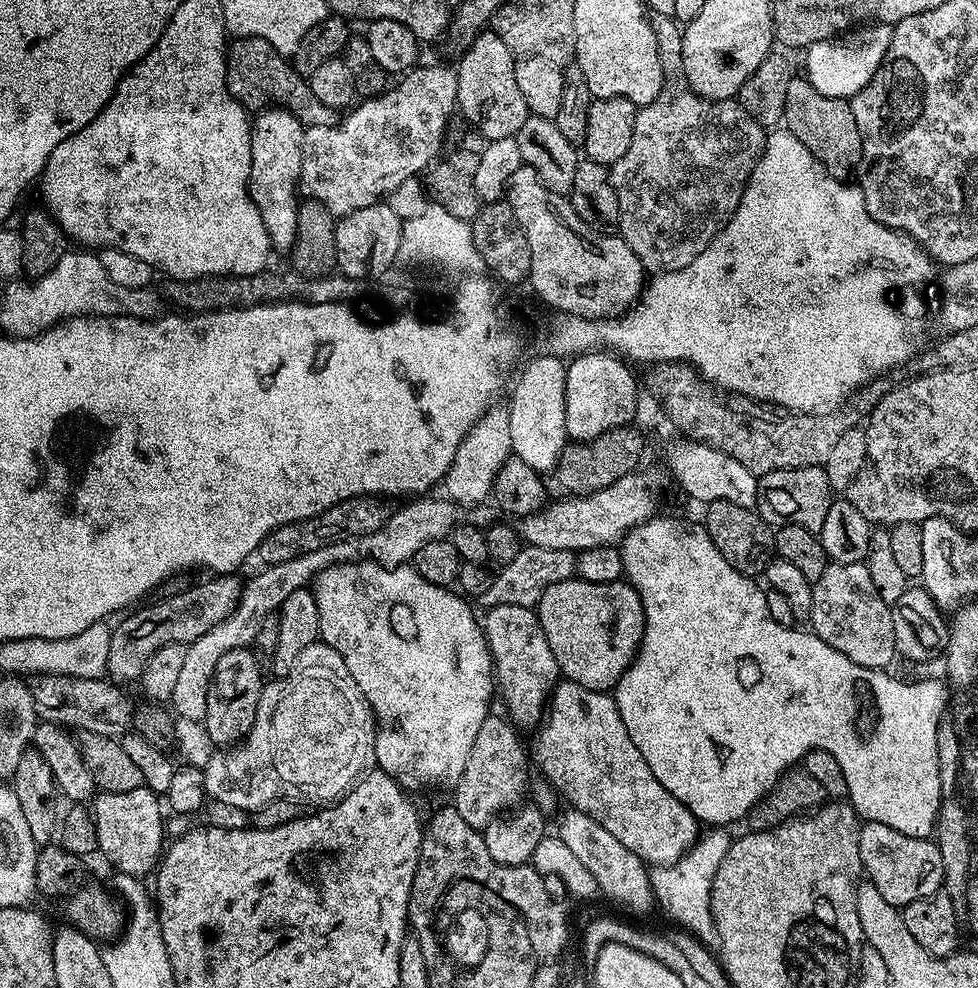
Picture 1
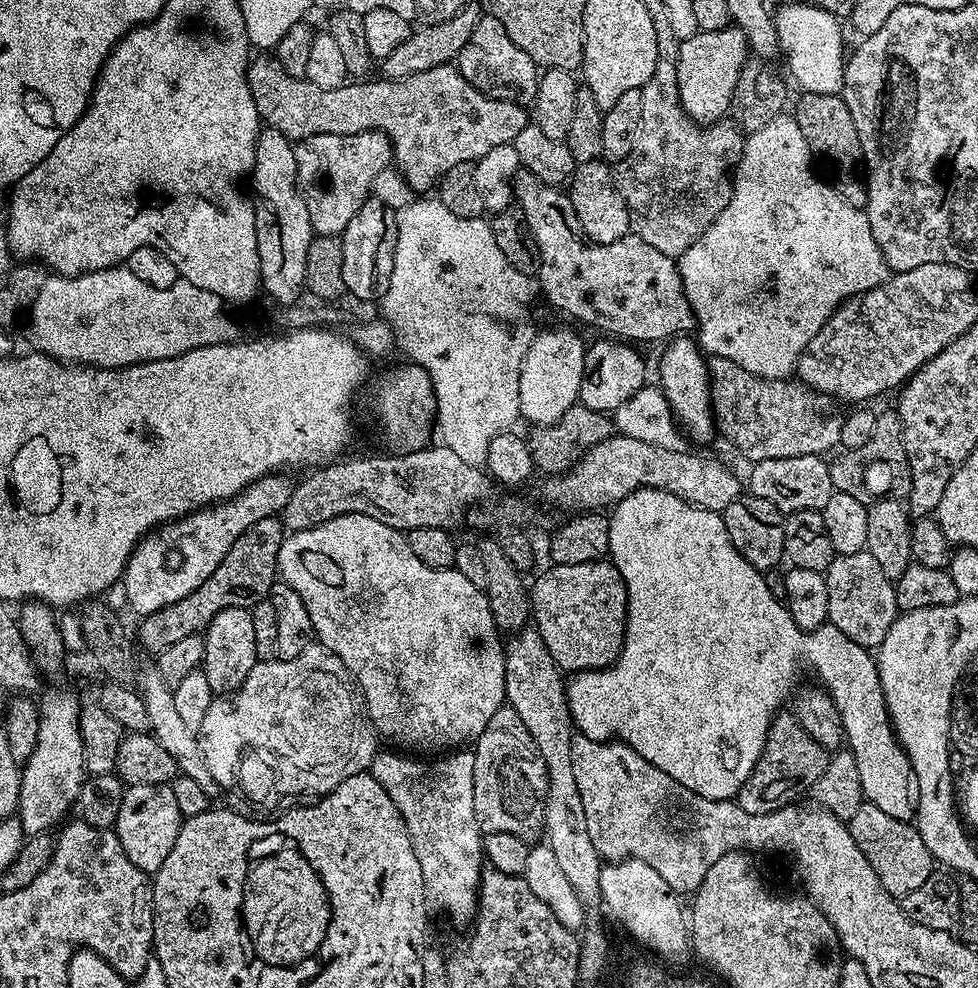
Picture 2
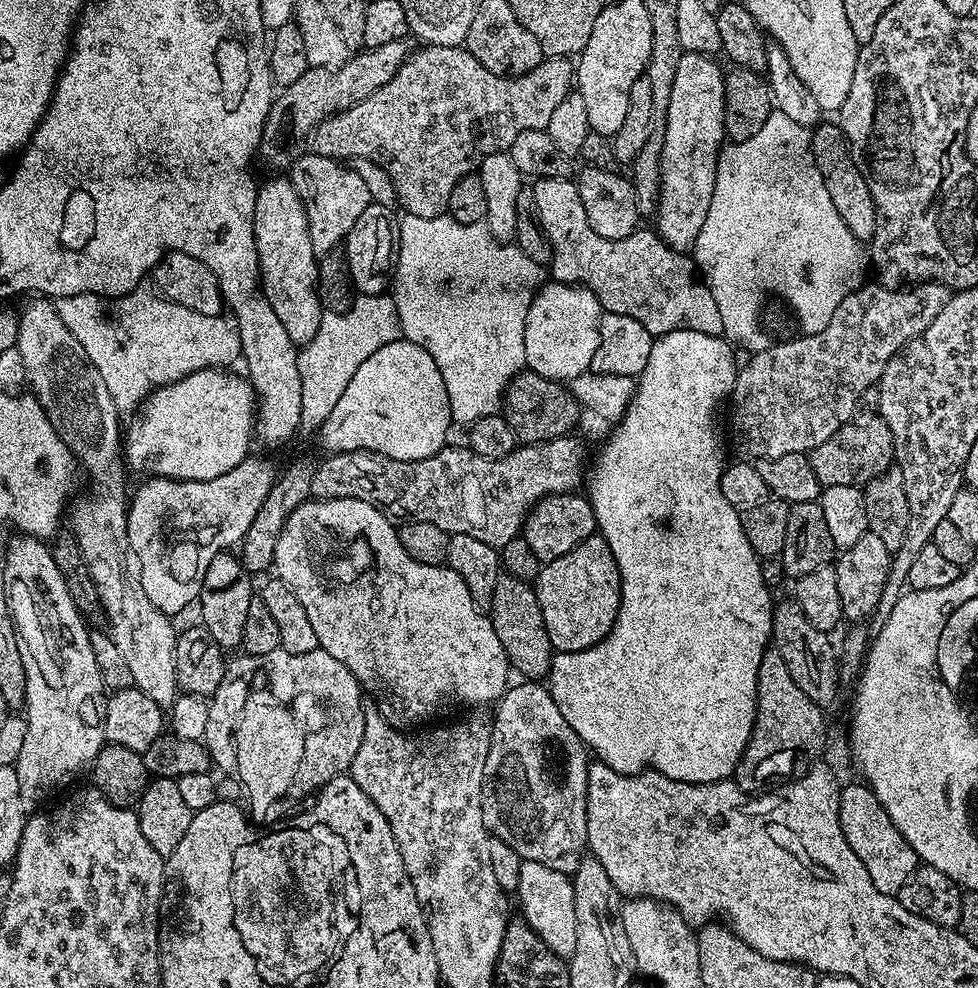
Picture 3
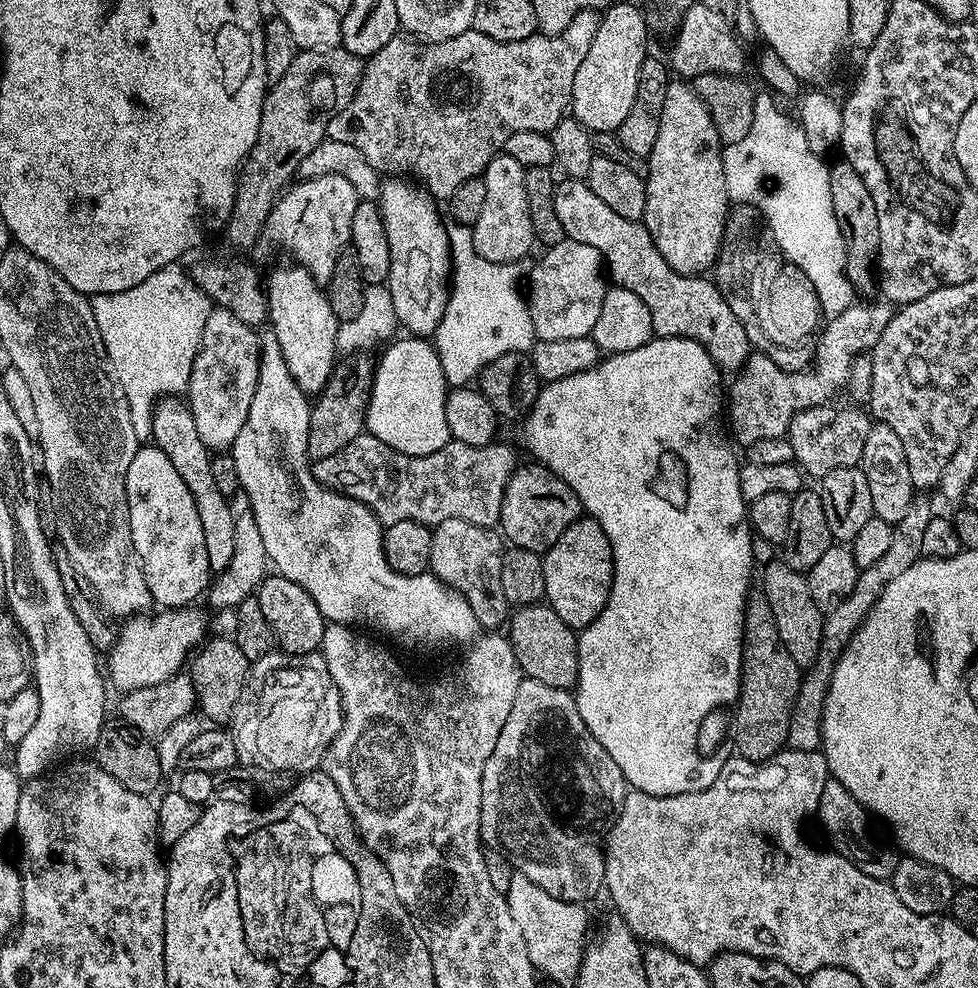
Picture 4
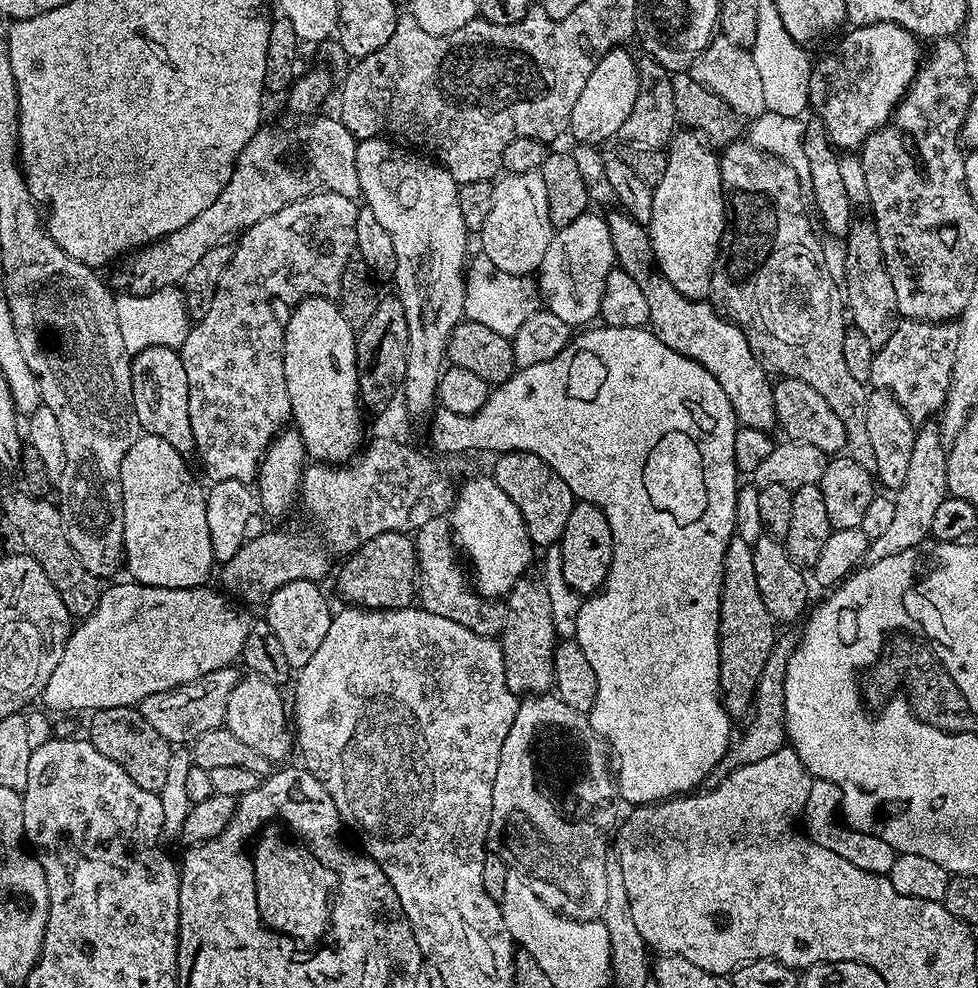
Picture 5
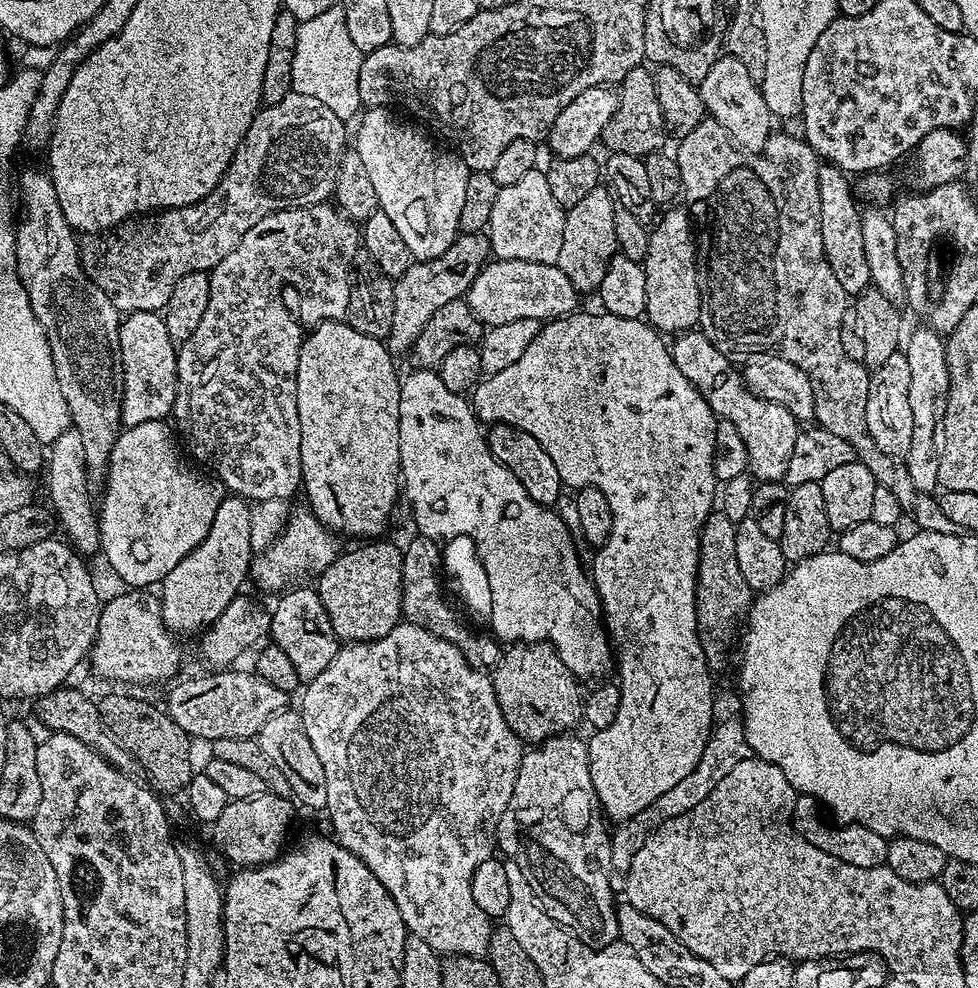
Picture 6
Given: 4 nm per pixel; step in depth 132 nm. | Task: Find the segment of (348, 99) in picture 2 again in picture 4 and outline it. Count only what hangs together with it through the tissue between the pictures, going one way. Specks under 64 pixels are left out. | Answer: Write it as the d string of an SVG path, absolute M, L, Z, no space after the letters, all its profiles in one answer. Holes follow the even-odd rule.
M596 10L579 12L574 22L570 22L570 26L562 30L562 34L557 36L537 34L525 40L505 44L475 30L458 34L458 38L446 38L446 42L433 44L409 38L404 34L397 34L394 38L390 38L390 42L386 42L386 46L382 46L382 50L367 57L364 74L360 79L360 85L356 88L354 98L338 115L330 118L327 139L334 142L346 142L349 146L358 146L358 150L362 150L362 155L366 157L366 162L370 162L370 166L374 166L376 172L387 174L392 178L415 178L437 201L447 202L454 194L454 190L462 186L462 182L483 177L486 166L503 149L506 138L510 138L510 134L518 130L551 133L552 128L558 126L560 120L565 119L572 103L574 74L578 74L578 66L582 66L582 58L586 58L586 53L590 51L590 42L594 42L594 34L598 34L600 17L601 13Z

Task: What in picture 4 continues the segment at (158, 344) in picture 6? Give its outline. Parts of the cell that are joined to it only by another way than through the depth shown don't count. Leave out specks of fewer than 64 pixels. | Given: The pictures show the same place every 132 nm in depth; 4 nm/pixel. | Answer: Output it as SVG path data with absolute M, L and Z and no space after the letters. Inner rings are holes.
M165 396L164 399L156 403L156 408L152 412L152 435L150 440L155 447L162 450L162 454L166 454L166 458L170 458L174 470L178 470L178 475L182 477L182 482L186 482L186 490L190 490L190 494L194 498L194 506L198 506L198 518L202 522L202 538L206 542L206 558L208 559L209 569L216 574L228 570L232 560L237 559L238 556L235 550L237 513L228 505L230 503L229 497L223 496L218 490L218 482L214 482L213 453L204 445L202 438L198 438L198 426L194 426L192 411L180 396Z

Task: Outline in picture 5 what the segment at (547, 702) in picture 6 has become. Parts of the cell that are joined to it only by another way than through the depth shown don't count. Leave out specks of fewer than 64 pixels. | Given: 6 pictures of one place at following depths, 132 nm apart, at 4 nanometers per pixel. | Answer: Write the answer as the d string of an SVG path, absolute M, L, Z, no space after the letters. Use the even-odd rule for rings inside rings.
M522 578L507 594L506 626L498 637L502 650L506 686L517 698L527 698L553 691L554 654L558 643L556 616L552 613L552 596L540 580Z

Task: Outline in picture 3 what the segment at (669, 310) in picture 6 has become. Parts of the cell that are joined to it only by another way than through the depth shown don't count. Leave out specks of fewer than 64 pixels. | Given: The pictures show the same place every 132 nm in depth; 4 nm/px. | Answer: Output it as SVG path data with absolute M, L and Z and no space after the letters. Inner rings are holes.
M685 52L674 74L670 102L666 106L664 141L660 151L660 195L656 197L654 231L665 244L677 250L695 245L698 230L706 222L710 198L714 198L716 157L725 147L724 73L711 56Z

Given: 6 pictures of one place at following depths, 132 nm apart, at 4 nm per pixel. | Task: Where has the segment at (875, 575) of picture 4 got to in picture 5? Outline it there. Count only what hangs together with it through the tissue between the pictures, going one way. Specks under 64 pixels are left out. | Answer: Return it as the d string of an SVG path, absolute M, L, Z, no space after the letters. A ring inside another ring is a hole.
M928 422L917 431L914 438L914 450L910 450L910 467L906 473L906 482L895 493L894 522L886 534L869 543L864 564L882 562L882 558L890 558L902 550L910 550L910 546L918 546L929 539L934 522L934 514L938 506L942 506L944 497L949 495L946 482L946 445L940 437L940 429L935 423ZM769 666L762 670L762 677L759 679L758 686L755 688L755 698L753 700L753 711L752 716L755 719L745 728L744 732L740 735L740 733L729 743L728 750L726 754L721 758L718 763L715 764L715 766L712 768L710 774L707 775L707 778L703 782L703 787L705 789L710 788L716 788L718 785L720 785L726 777L730 775L730 773L733 772L736 768L741 768L744 765L750 765L752 762L758 762L763 760L764 758L768 758L770 754L776 753L780 748L785 747L786 741L787 741L787 732L784 728L784 720L785 720L785 676L786 676L786 670L783 666Z

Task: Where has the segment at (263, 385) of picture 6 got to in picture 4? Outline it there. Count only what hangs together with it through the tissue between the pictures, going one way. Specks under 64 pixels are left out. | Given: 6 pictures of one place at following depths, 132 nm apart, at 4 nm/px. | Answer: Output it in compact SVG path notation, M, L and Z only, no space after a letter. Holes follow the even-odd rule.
M322 174L309 180L297 179L277 199L264 223L264 236L280 248L292 252L299 267L306 269L316 280L326 282L334 274L338 258L349 247L354 226L354 210L361 198L356 187L338 174ZM213 307L210 318L206 318L206 330L202 330L202 342L194 358L194 370L190 370L186 393L194 426L198 426L198 438L202 438L209 450L231 449L234 438L238 438L238 430L242 430L242 422L246 422L246 414L250 414L259 369L260 336L257 329L241 320L229 307Z

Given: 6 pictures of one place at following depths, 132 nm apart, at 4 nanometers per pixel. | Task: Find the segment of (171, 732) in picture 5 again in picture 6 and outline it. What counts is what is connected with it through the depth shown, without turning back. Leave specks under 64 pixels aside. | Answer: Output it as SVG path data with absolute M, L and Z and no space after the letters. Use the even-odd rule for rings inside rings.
M216 670L213 676L196 676L193 680L184 680L176 684L168 692L166 711L168 717L189 737L205 742L218 738L259 737L262 726L275 712L285 711L289 707L289 693L278 690L278 686L270 686L255 671L228 672L232 670Z

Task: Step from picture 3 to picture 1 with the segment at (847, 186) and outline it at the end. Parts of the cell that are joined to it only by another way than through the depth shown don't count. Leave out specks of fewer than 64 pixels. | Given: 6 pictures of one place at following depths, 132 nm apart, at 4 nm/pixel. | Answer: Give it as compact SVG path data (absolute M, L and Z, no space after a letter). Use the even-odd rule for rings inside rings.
M800 74L793 75L790 87L786 90L786 110L783 123L786 125L787 131L792 132L794 138L798 138L798 142L802 142L802 146L806 146L806 150L810 150L810 154L817 164L835 180L847 181L851 177L848 175L851 172L853 175L859 169L862 134L858 130L858 122L854 122L854 110L848 100L839 100L830 98L826 94L818 94L818 90L814 90L814 86L807 78Z

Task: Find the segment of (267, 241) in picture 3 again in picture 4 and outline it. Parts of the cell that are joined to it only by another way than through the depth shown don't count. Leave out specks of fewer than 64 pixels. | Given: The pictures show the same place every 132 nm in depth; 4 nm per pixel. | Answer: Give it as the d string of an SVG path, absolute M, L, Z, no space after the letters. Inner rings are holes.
M291 267L276 268L266 276L268 324L278 338L282 358L286 358L290 374L294 374L294 382L298 382L300 389L306 393L319 394L324 391L337 367L336 338L341 321L336 319L334 310L330 310L328 293L321 281L312 277L304 268Z

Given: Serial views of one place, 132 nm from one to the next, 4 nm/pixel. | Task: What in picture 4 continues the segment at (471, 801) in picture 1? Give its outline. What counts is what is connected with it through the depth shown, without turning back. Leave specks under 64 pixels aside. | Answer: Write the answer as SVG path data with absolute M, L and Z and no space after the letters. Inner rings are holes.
M521 679L518 686L518 698L514 698L514 706L510 706L510 715L506 718L506 726L502 726L502 734L498 734L498 742L494 742L494 754L490 754L490 758L486 758L486 766L482 770L482 818L480 819L480 838L481 841L489 849L504 853L504 857L511 862L513 869L520 872L526 878L530 878L530 882L534 882L534 886L542 886L542 890L546 890L546 894L554 894L554 898L562 898L566 902L574 902L575 904L584 904L588 902L591 896L601 895L604 888L604 849L602 847L602 833L616 820L616 815L622 810L622 802L626 795L626 781L622 770L618 770L618 762L614 762L614 758L610 758L610 754L606 754L606 750L602 750L602 742L598 742L598 738L594 738L594 734L590 734L590 730L586 726L586 722L582 722L582 714L578 714L578 706L576 705L575 695L567 688L555 688L554 686L546 686L543 682Z

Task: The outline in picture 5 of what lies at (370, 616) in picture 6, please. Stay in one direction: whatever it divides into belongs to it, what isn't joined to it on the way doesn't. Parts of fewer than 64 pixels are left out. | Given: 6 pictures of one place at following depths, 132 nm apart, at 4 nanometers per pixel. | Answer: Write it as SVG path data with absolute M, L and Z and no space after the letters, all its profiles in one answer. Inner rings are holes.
M391 532L378 534L378 538L370 538L361 548L356 549L343 561L340 577L336 580L336 588L345 596L349 605L358 608L406 608L417 599L418 573L416 571L416 542L407 532Z

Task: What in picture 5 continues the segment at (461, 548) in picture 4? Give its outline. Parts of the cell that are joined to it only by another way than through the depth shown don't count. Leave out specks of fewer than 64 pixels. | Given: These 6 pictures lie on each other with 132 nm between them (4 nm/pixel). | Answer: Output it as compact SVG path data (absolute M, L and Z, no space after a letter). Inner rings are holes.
M444 516L430 518L414 533L416 542L416 571L418 573L418 604L430 614L450 618L466 630L474 630L479 636L499 637L506 626L507 603L496 598L485 598L464 577L460 569L460 560L456 557L457 545L451 523ZM453 544L453 545L452 545Z

